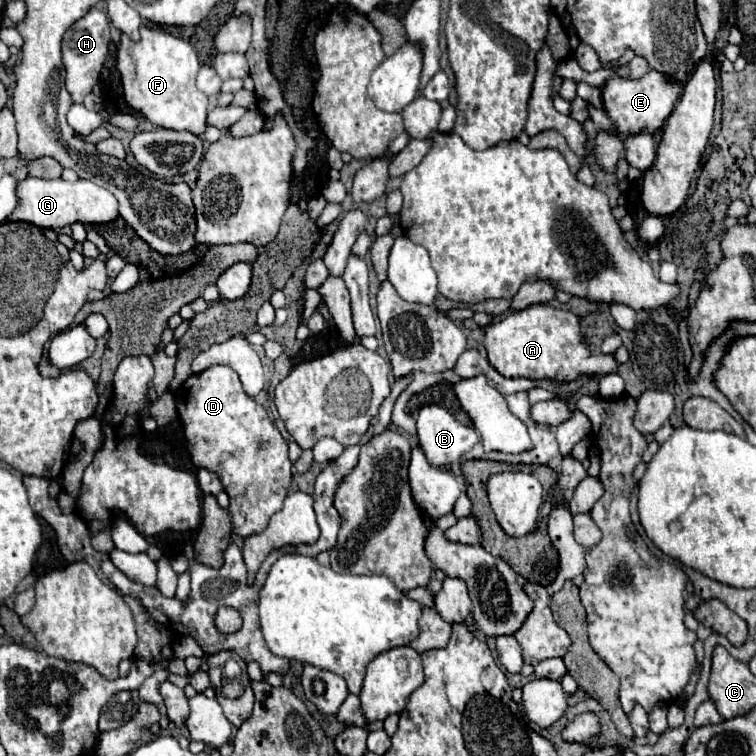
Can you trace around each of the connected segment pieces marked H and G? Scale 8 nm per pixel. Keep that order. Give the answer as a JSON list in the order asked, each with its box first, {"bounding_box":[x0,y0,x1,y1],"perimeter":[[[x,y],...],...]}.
[{"bounding_box":[62,7,111,103],"perimeter":[[[96,7],[90,9],[82,19],[78,19],[62,39],[62,63],[66,69],[66,87],[74,99],[74,103],[82,103],[84,97],[92,91],[96,85],[102,65],[109,54],[111,25],[108,23],[106,13],[98,11]]]},{"bounding_box":[8,177,118,229],"perimeter":[[[26,177],[16,185],[16,197],[20,199],[20,207],[8,217],[8,221],[24,221],[42,229],[62,229],[76,221],[80,223],[108,223],[118,217],[118,201],[114,195],[86,179],[78,179],[76,183],[68,183],[64,179],[40,179]]]}]

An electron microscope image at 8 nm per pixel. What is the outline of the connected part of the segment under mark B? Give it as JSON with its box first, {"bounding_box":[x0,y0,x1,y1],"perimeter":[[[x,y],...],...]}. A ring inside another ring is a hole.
{"bounding_box":[416,405,478,467],"perimeter":[[[426,405],[416,419],[418,445],[434,467],[450,467],[474,447],[478,435],[472,427],[458,423],[446,409]]]}

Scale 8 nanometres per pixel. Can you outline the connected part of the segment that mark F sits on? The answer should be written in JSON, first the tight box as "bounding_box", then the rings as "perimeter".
{"bounding_box":[116,24,208,137],"perimeter":[[[155,24],[142,25],[140,35],[140,41],[132,41],[122,33],[118,47],[116,69],[120,73],[124,101],[158,127],[190,131],[202,137],[206,129],[208,97],[196,87],[196,73],[200,69],[196,49]]]}

